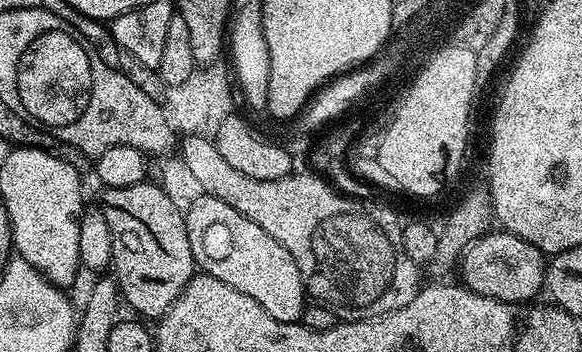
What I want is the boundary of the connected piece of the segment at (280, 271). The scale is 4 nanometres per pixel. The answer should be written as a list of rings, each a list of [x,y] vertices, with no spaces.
[[[202,195],[186,212],[186,227],[195,267],[201,273],[234,286],[246,298],[254,298],[270,318],[294,324],[306,307],[304,283],[298,266],[262,226],[254,226],[250,218],[238,214],[234,206],[226,206],[213,196]]]

